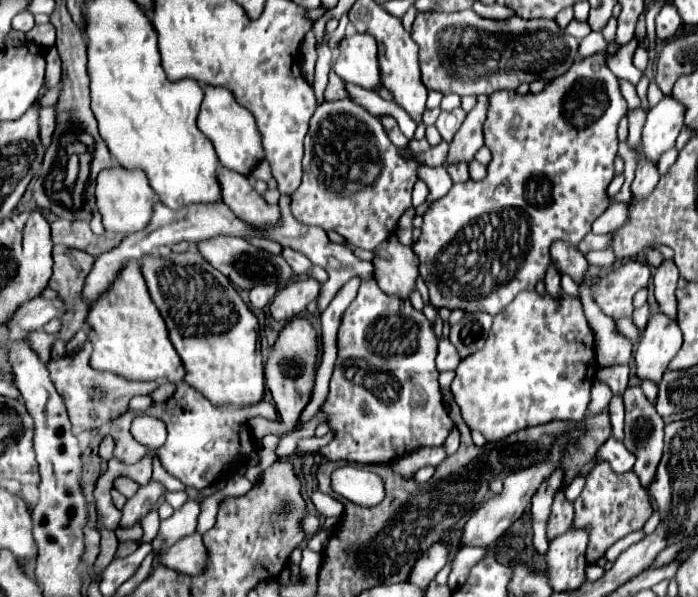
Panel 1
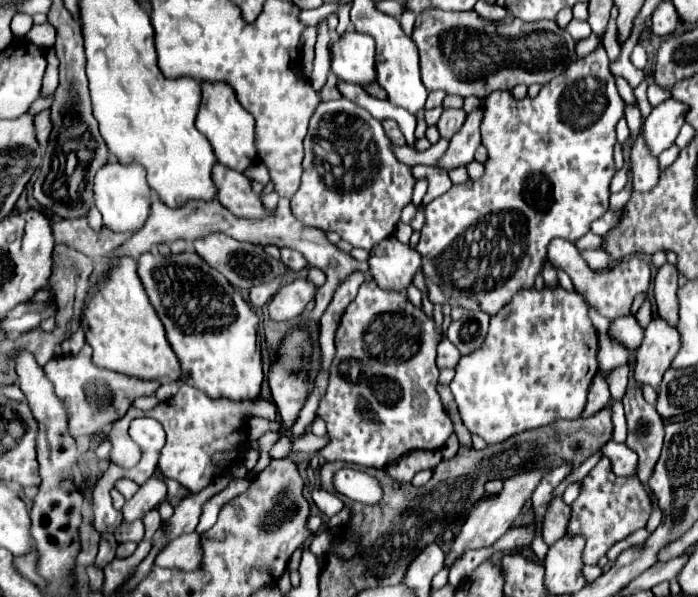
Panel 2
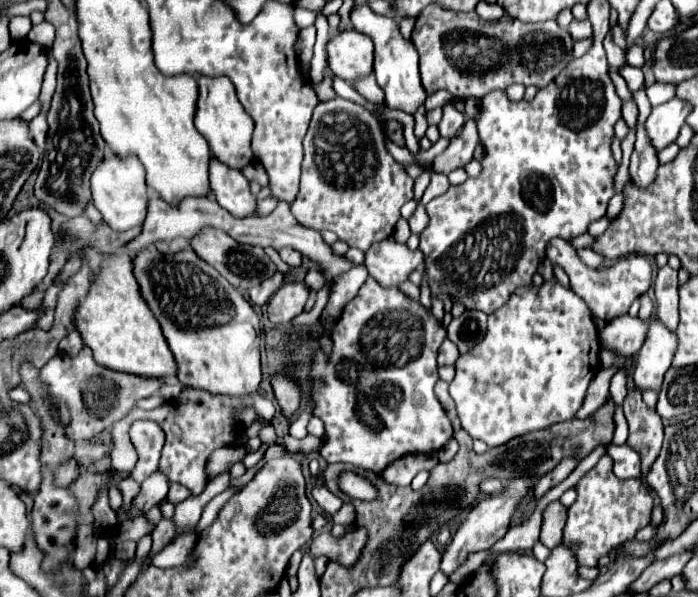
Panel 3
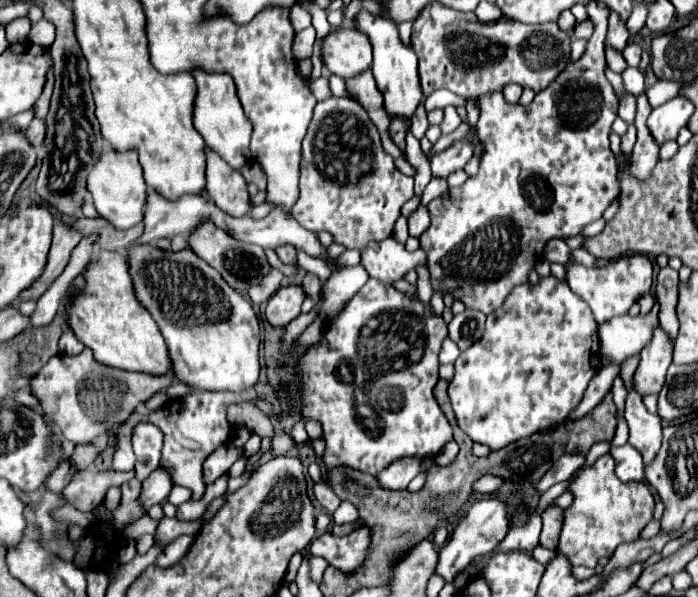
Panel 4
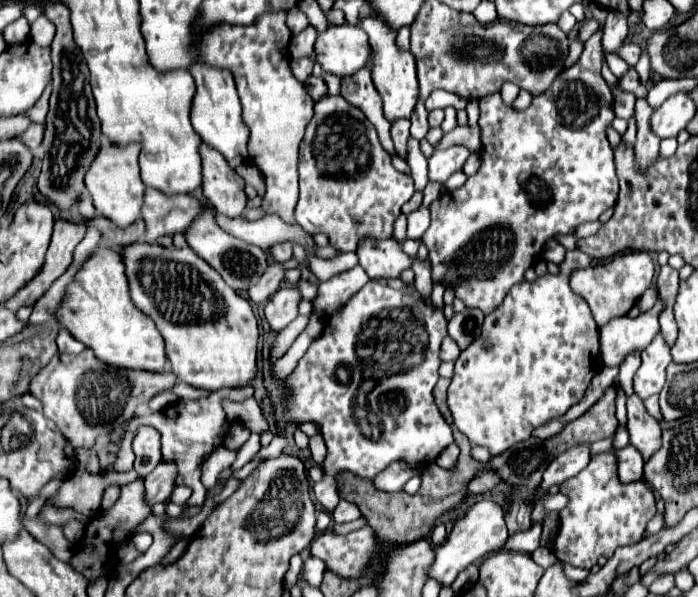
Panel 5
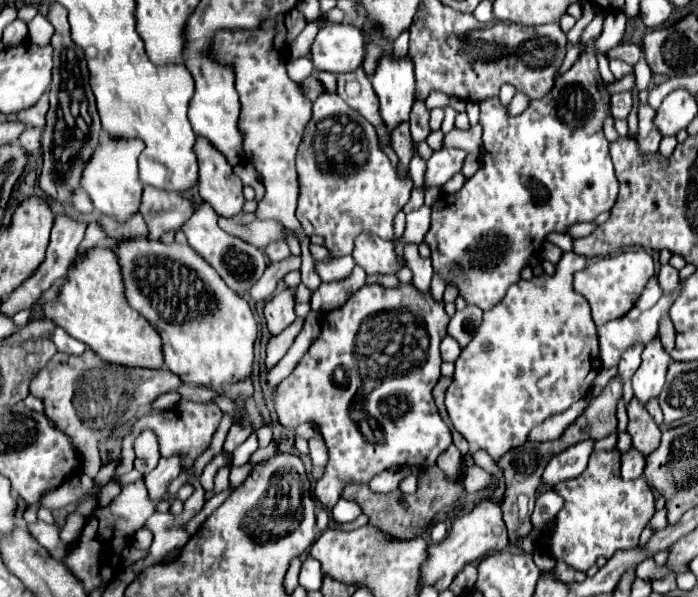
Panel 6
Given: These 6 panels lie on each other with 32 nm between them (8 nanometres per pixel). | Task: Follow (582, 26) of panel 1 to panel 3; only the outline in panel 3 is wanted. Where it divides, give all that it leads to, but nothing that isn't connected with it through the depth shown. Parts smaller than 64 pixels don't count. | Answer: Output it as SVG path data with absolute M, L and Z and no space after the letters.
M574 19L569 25L569 33L571 34L574 40L587 39L592 36L592 26L588 19L583 21L578 21Z

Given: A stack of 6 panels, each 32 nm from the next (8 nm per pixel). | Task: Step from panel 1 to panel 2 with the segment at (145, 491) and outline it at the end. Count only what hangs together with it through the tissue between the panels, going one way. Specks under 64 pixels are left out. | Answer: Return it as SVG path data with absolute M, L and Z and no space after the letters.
M152 476L146 484L140 486L140 490L124 504L122 514L124 514L124 522L134 522L138 518L142 518L148 510L156 508L162 500L166 498L166 484L162 480L158 480L156 476Z

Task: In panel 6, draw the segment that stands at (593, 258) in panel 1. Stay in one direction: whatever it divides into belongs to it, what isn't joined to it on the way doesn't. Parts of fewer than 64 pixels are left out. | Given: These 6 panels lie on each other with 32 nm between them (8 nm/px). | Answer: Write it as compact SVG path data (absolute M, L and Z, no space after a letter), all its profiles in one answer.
M564 252L562 260L556 264L556 274L552 274L552 276L542 274L542 276L536 276L532 280L520 280L520 284L510 286L510 290L506 292L506 296L502 298L502 302L498 306L494 306L490 312L484 312L484 320L482 320L476 336L472 338L472 342L462 350L462 354L456 360L456 370L454 370L454 376L452 376L452 384L450 384L448 392L446 392L448 414L452 418L454 428L470 444L476 444L478 448L484 448L494 460L500 460L510 448L516 448L516 446L524 444L528 440L528 432L536 424L542 424L548 416L560 414L560 412L568 410L576 400L582 400L588 394L590 386L592 386L594 378L590 378L590 376L594 376L602 368L602 364L600 364L600 350L598 350L598 336L596 336L596 324L594 324L594 320L590 316L588 302L584 300L584 296L580 296L572 288L572 276L574 276L574 272L578 272L580 268L586 268L586 262L588 262L586 256L578 256L576 252Z

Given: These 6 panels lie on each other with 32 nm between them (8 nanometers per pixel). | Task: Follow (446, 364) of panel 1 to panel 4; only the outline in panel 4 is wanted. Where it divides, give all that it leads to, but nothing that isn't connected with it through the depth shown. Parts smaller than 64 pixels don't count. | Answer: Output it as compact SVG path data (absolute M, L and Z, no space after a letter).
M446 338L442 344L442 350L440 350L440 364L452 364L452 362L456 362L458 356L460 356L460 350L456 348L456 344L450 338Z

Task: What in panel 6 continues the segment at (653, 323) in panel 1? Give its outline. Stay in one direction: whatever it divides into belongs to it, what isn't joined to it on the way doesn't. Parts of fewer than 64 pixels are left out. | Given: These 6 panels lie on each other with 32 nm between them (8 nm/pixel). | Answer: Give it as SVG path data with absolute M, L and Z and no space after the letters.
M656 336L642 352L642 364L636 370L634 378L632 378L632 388L634 388L634 396L646 404L650 398L658 396L664 380L666 380L666 368L670 364L670 354L664 350L660 336Z

